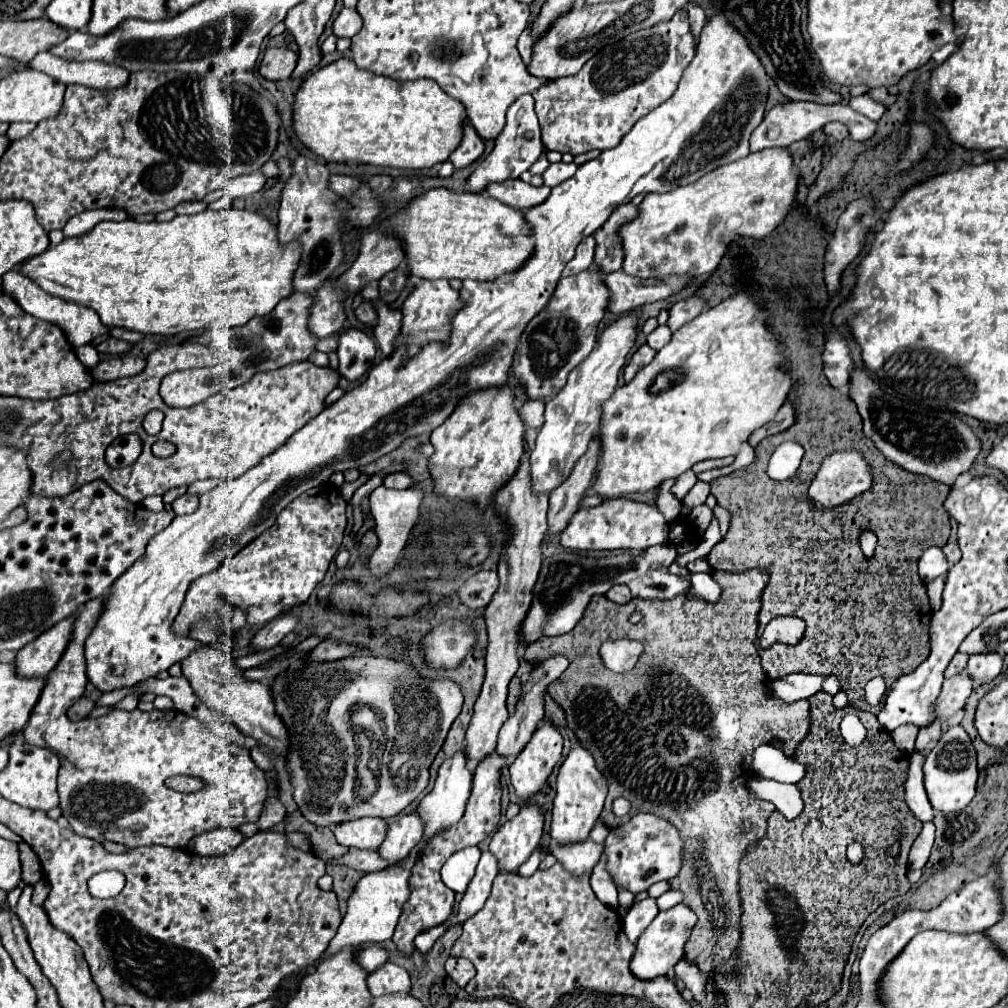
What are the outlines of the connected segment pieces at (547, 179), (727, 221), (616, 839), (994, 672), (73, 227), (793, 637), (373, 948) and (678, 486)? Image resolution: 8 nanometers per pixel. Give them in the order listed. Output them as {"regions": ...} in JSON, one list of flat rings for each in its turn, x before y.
{"regions":[[[552,163,544,173,542,173,542,177,544,177,544,183,548,185,548,187,556,187,556,185,560,185,562,181,566,181,566,179,570,179,574,173,576,173,576,165,574,163,570,163,570,165,566,165,566,163]],[[762,149,730,165,722,165,714,169,714,173,708,173,706,177,700,177,696,183,690,183,686,187,678,187,670,193,648,193,640,203,640,215,636,217,636,221,626,223,626,227,620,229,626,251,622,271,642,279,682,273,698,277,710,273,718,267,730,243,736,243,742,237,764,239,766,235,770,235,794,205,798,185,800,177,794,173,794,161,788,149]],[[640,813,634,815,628,823,616,827,606,837,606,869,610,871,616,885,628,889,630,893,646,891,652,883,670,881,680,873,684,857,684,841,674,825,652,815]],[[998,653,970,655,966,671,970,673,970,677,974,677,976,685,990,683,992,679,996,679,1002,673,1002,655,998,655]],[[94,209,80,215,74,215,64,229,64,237,82,237,90,233,102,221,124,221,128,219,126,211,122,209]],[[790,617,788,621,788,635,786,635,786,641,790,645,796,645,802,637,804,637,804,629,806,629,806,623,798,617]],[[370,945,370,947,364,947,360,949,358,953,358,963,366,969,366,971,376,971,378,967,382,967,384,963,388,963,388,957,390,957,390,951,380,947,380,945]],[[686,471,684,475,680,475,680,477,676,477,676,481,674,481,674,487,670,489,672,491,672,495,678,499,678,501,684,501,684,497,686,497,686,493,696,485,696,475,694,475,694,471]]]}

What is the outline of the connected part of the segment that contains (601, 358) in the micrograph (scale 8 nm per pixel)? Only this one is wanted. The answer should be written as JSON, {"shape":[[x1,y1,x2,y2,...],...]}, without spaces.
{"shape":[[628,313,612,321,598,337,592,353,570,371,564,389,550,401,546,401,546,421,536,439,536,447,530,451,532,483,536,493,550,493,552,489,556,489,570,475,574,461,578,461,578,457,586,453,588,443,596,435,600,425,602,403,612,397,620,369,624,367,626,357,638,337,638,319,640,317,636,313]]}

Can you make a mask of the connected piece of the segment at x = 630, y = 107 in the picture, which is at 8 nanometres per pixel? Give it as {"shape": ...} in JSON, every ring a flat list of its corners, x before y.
{"shape":[[680,9,670,21,652,25,648,29,640,29,612,45,606,45,602,51,598,51,598,55,594,55,580,69,580,73,572,77,562,77,558,81,548,81,540,89,536,89,532,97,534,97,534,109,542,129,544,147,548,151,580,155,590,149,604,151,618,145,618,141,632,129,632,125,640,117,648,115,654,107,658,107,668,97,672,97,674,89,678,87,682,71,686,69,686,65,692,61,696,53,694,45,696,45,696,39,690,31,688,13,686,9]]}

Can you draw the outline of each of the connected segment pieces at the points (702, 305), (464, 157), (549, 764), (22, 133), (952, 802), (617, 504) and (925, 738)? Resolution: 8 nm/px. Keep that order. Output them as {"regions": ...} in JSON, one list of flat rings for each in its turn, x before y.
{"regions":[[[694,295,690,299,678,301,672,309,670,309,670,319,668,319,668,327,672,331,678,331,682,325,686,325,688,321,692,321,694,317,698,317,702,311,706,309,706,299]],[[466,125,464,139,462,139,460,147,450,155,450,161,454,163,456,169,464,169,464,167,472,165,482,153,484,153,484,141,478,137,478,133,470,125]],[[544,719,536,727,534,737,526,743,526,747,516,755,514,763,510,765,512,785,520,799,528,799,544,787,560,755,562,735,548,719]],[[14,123,8,129,8,137,10,139,22,139,22,137,28,137,32,129,34,129,34,125,18,125,18,123]],[[950,727,924,761,924,787,934,811,962,811,976,795,976,749,962,727]],[[606,499,598,507,580,507,570,525,562,531,560,543,566,549,648,549,650,545,664,543,668,539,666,519,658,507,636,503,630,499]],[[938,717,931,725,929,725,928,729,924,729,919,731,916,741,915,741,915,748,919,751,924,751,927,754,926,748,928,745,934,740,937,736,940,736,941,729,942,729,942,718]]]}

